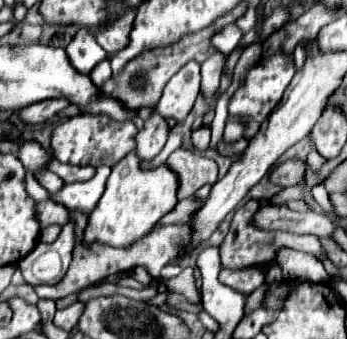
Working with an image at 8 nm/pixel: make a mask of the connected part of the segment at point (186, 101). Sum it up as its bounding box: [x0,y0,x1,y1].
[156,62,200,122]

